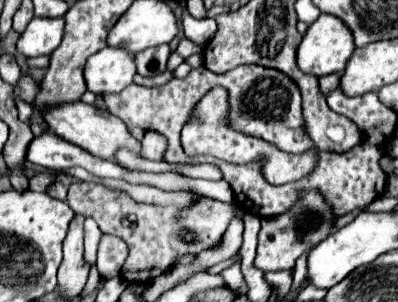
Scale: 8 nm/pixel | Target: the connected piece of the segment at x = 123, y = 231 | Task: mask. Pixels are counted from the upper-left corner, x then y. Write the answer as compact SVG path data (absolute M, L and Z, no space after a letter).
M78 181L68 187L68 205L76 215L92 217L102 233L116 235L130 247L128 261L122 269L122 277L128 283L140 283L142 271L168 271L182 255L194 255L204 249L220 245L222 235L232 219L234 207L208 197L198 197L190 207L174 205L150 205L138 203L128 193L108 189L100 183Z

